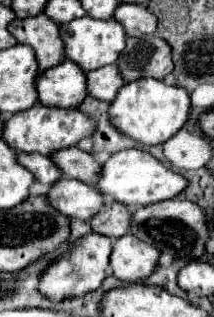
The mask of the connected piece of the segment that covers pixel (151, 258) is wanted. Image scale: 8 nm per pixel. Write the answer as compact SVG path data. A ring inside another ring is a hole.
M126 234L114 242L110 256L110 274L122 282L146 280L158 266L160 250Z

